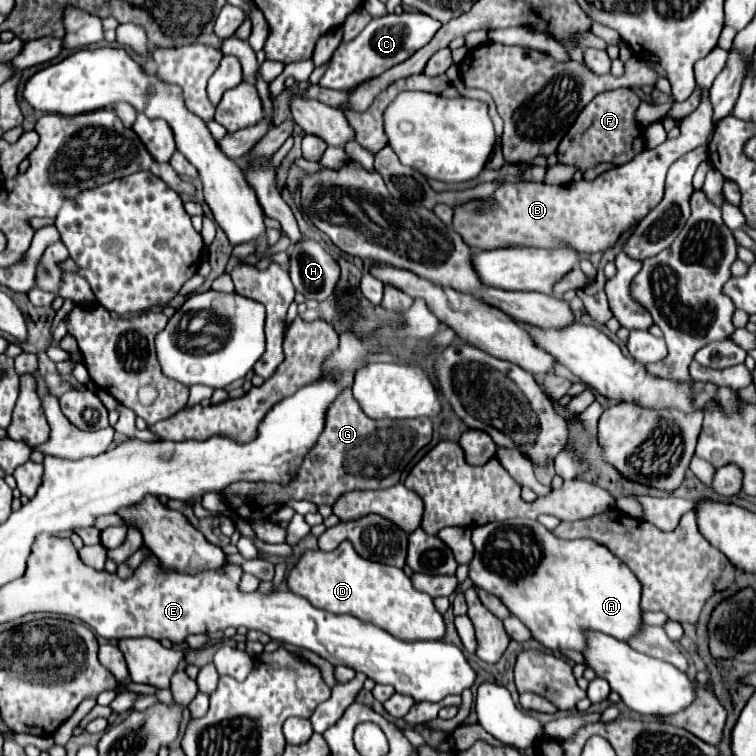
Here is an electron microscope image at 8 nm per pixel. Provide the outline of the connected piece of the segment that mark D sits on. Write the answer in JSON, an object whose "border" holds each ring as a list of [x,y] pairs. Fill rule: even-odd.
{"border":[[[348,541],[338,545],[332,553],[320,549],[304,551],[288,573],[286,583],[292,593],[306,597],[314,607],[338,615],[354,615],[364,623],[392,633],[396,639],[426,641],[444,637],[444,619],[436,611],[432,597],[416,591],[402,569],[360,557]]]}

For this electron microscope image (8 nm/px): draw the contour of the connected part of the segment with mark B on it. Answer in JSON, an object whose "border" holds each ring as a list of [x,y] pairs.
{"border":[[[702,89],[700,93],[700,105],[698,109],[688,115],[680,125],[680,135],[676,139],[668,139],[656,149],[644,149],[644,153],[638,153],[632,161],[626,165],[620,165],[616,169],[610,169],[596,179],[580,179],[566,185],[548,185],[548,183],[534,183],[534,181],[520,181],[520,183],[504,183],[492,199],[496,205],[490,211],[478,211],[478,203],[470,201],[462,207],[454,209],[454,229],[456,233],[476,251],[488,251],[498,247],[510,247],[510,245],[526,245],[526,247],[546,247],[568,243],[578,253],[596,253],[610,249],[624,231],[628,231],[632,225],[642,221],[650,209],[654,209],[662,197],[664,197],[664,179],[668,167],[680,159],[684,153],[696,149],[698,145],[706,145],[712,137],[714,123],[712,123],[712,103],[708,101],[708,91]]]}

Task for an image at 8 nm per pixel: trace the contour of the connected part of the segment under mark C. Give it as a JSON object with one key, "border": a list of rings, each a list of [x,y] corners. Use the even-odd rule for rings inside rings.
{"border":[[[404,11],[400,15],[392,13],[392,15],[372,19],[368,27],[356,39],[352,39],[350,43],[342,43],[334,51],[328,63],[328,69],[318,81],[318,85],[330,87],[330,89],[350,89],[352,85],[358,85],[366,79],[374,79],[382,75],[386,69],[412,57],[420,47],[424,47],[436,35],[438,29],[440,29],[440,21],[420,11],[414,11],[414,13]]]}

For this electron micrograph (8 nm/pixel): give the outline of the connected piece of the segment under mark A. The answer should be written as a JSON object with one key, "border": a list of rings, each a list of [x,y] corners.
{"border":[[[508,519],[508,521],[502,521],[502,523],[488,523],[488,525],[478,525],[472,529],[472,543],[474,543],[474,559],[470,561],[470,579],[476,587],[482,587],[484,591],[496,595],[508,609],[512,615],[516,615],[530,631],[532,631],[532,637],[536,641],[540,641],[544,647],[548,649],[562,649],[562,647],[570,647],[570,649],[576,649],[576,651],[582,651],[586,647],[586,637],[584,637],[584,629],[592,629],[592,631],[600,631],[600,633],[608,633],[620,641],[628,641],[642,625],[642,611],[640,611],[640,581],[634,577],[634,573],[620,561],[616,559],[616,555],[592,541],[592,539],[574,539],[574,541],[568,541],[568,539],[558,539],[552,535],[552,531],[548,531],[544,525],[540,525],[538,521],[530,521],[530,519]]]}

